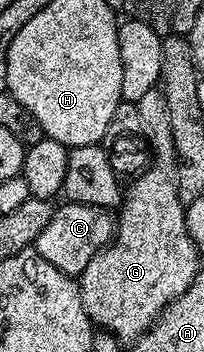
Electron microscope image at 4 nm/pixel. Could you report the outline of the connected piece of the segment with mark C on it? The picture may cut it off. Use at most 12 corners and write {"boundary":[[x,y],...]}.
{"boundary":[[54,207],[35,250],[77,278],[115,235],[110,209]]}

